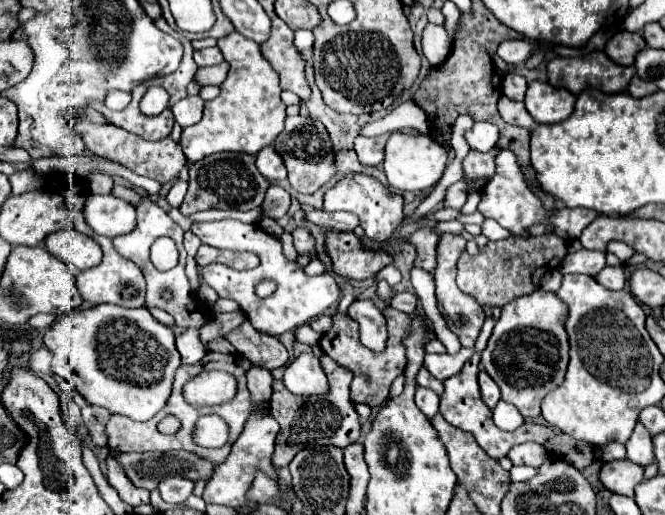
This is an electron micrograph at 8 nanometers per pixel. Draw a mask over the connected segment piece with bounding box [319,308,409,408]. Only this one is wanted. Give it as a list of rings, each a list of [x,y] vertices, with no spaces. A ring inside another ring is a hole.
[[[387,308],[387,330],[391,334],[389,334],[389,340],[387,340],[387,350],[377,354],[377,352],[365,350],[365,346],[361,346],[355,320],[351,320],[347,314],[339,314],[339,312],[335,312],[331,316],[331,328],[321,336],[319,346],[329,358],[333,358],[337,364],[341,364],[341,366],[345,366],[353,372],[351,402],[363,402],[371,408],[385,404],[393,380],[405,368],[405,346],[401,346],[401,338],[405,336],[407,328],[409,328],[409,314],[401,314],[399,310]]]

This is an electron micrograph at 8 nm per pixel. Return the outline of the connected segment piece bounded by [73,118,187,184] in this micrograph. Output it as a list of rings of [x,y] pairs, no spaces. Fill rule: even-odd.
[[[75,118],[73,120],[73,128],[75,132],[83,138],[85,142],[85,148],[97,156],[103,156],[103,158],[109,158],[109,160],[115,160],[123,166],[127,166],[131,172],[139,174],[139,176],[147,176],[147,178],[153,178],[161,184],[167,184],[171,180],[175,180],[181,172],[181,168],[185,166],[187,158],[179,146],[179,142],[175,142],[171,136],[167,138],[161,138],[157,142],[149,142],[133,132],[127,132],[119,126],[113,126],[113,124],[97,124],[97,122],[91,122],[87,118]]]

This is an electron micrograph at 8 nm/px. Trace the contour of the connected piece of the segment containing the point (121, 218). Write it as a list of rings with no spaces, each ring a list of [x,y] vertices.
[[[89,194],[89,202],[85,202],[85,220],[97,234],[109,238],[129,234],[137,226],[135,208],[111,194]]]

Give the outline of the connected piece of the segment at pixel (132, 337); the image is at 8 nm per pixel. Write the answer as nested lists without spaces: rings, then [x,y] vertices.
[[[97,304],[87,310],[69,312],[55,322],[43,342],[53,354],[51,370],[75,384],[77,392],[89,402],[107,408],[111,414],[123,414],[131,420],[153,418],[167,402],[175,370],[181,366],[179,352],[175,348],[175,334],[169,326],[157,322],[147,308],[121,308],[117,304]]]

